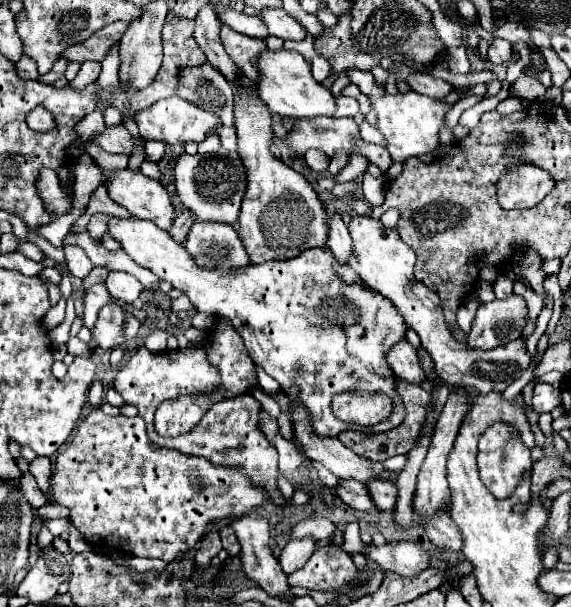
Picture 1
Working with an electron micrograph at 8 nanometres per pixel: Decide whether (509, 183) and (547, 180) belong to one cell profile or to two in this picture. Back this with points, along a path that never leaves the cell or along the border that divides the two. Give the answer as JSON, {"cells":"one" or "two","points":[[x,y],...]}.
{"cells":"one","points":[[546,179]]}

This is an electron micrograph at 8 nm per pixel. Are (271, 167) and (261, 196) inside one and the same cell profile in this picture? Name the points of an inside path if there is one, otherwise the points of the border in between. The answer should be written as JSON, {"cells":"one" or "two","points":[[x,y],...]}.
{"cells":"one","points":[[267,182]]}

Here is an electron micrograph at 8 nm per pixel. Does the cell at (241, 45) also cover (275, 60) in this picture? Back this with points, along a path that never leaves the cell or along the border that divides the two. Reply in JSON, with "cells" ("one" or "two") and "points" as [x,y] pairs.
{"cells":"two","points":[[253,85],[260,79],[258,69],[256,68],[256,60],[259,58],[259,55],[263,53],[263,51],[267,48]]}

